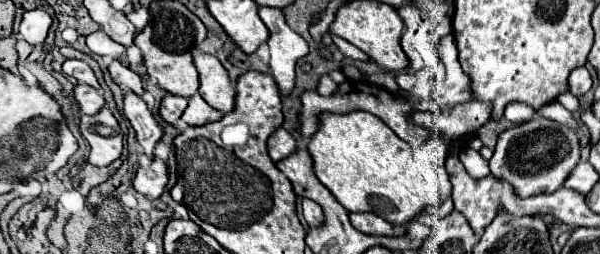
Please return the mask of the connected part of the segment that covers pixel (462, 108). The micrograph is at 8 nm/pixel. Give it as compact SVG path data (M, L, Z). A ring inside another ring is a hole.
M470 102L455 105L443 113L417 111L409 120L419 126L457 137L477 131L490 118L490 104Z

